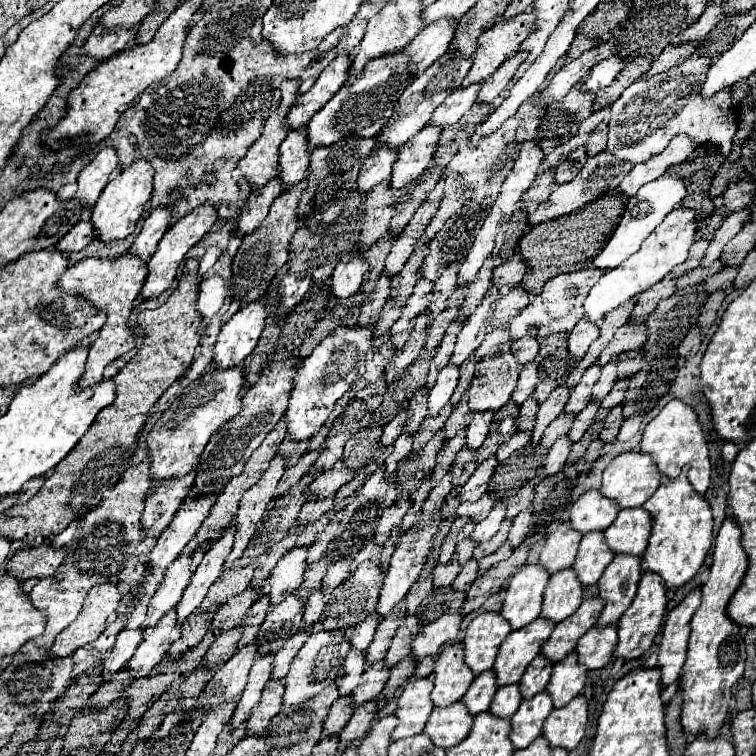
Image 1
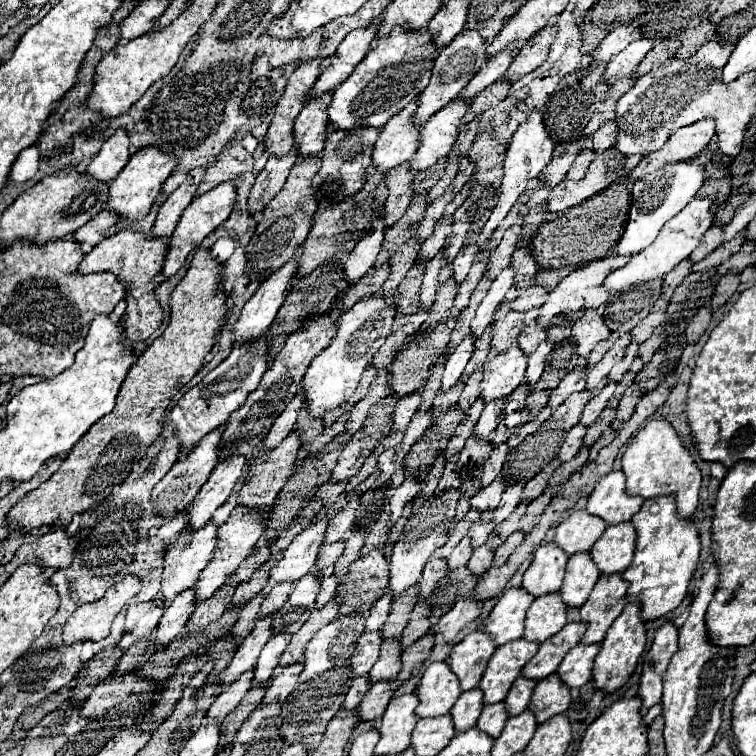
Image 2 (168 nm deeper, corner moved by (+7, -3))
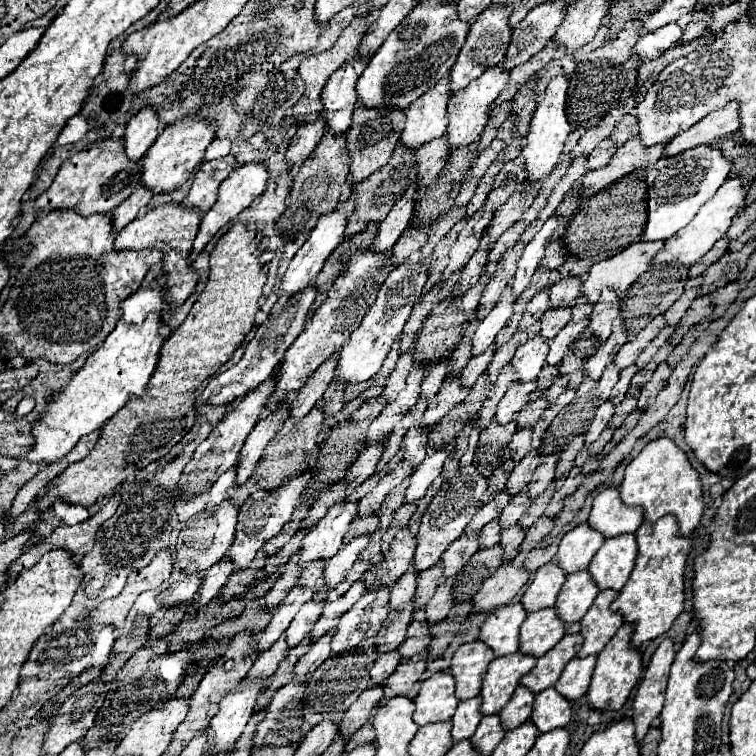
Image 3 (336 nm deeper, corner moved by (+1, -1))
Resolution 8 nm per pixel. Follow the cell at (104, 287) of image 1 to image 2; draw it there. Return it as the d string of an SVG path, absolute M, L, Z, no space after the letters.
M122 230L110 238L104 238L92 252L88 252L78 266L80 274L96 274L96 272L112 272L116 280L126 288L126 312L122 316L122 334L128 344L144 342L162 322L162 308L154 298L156 282L154 278L162 270L162 260L166 256L168 240L154 238L150 234L140 234L134 230Z

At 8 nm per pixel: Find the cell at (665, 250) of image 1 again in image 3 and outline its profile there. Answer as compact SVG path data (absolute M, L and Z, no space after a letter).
M740 176L728 178L722 188L714 194L714 198L704 204L704 208L696 214L696 218L682 230L678 230L672 238L666 240L664 250L658 252L658 256L654 258L654 264L668 264L668 262L678 262L678 264L694 264L700 260L700 256L704 256L708 250L712 250L712 246L728 232L732 218L738 216L738 212L746 206L746 190L744 190L744 182Z

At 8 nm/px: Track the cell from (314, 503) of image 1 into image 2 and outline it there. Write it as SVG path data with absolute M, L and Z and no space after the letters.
M347 480L341 482L328 482L322 485L315 495L317 500L321 500L325 506L334 503L340 494L345 492Z

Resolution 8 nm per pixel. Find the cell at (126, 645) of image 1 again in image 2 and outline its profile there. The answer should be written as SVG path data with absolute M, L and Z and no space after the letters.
M144 602L144 604L132 604L126 612L126 636L130 634L132 638L140 640L152 634L156 628L160 616L162 616L162 604L158 602Z

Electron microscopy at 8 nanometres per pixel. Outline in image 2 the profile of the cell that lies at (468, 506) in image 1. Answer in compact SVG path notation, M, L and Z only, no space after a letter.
M498 476L490 486L482 488L478 494L474 494L470 498L470 508L480 510L480 512L494 510L500 502L500 496L502 496L504 488L506 488L506 480L504 480L504 476Z

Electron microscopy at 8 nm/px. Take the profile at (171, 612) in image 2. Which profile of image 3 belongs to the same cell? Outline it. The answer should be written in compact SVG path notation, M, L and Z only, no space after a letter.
M224 556L220 562L216 562L216 566L206 570L200 592L196 594L196 606L208 604L222 590L222 586L228 582L232 570L234 570L234 566L232 566L232 560L228 556Z

